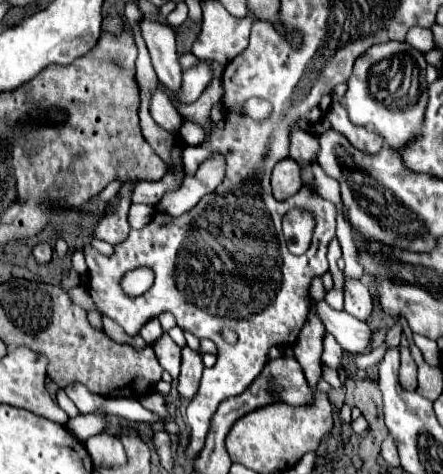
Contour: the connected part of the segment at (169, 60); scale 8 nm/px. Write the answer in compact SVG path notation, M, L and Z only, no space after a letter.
M143 20L141 22L141 34L147 42L151 62L155 68L155 74L163 86L167 86L171 92L181 90L181 78L183 70L177 60L175 52L175 34L169 26L157 22L157 20Z

